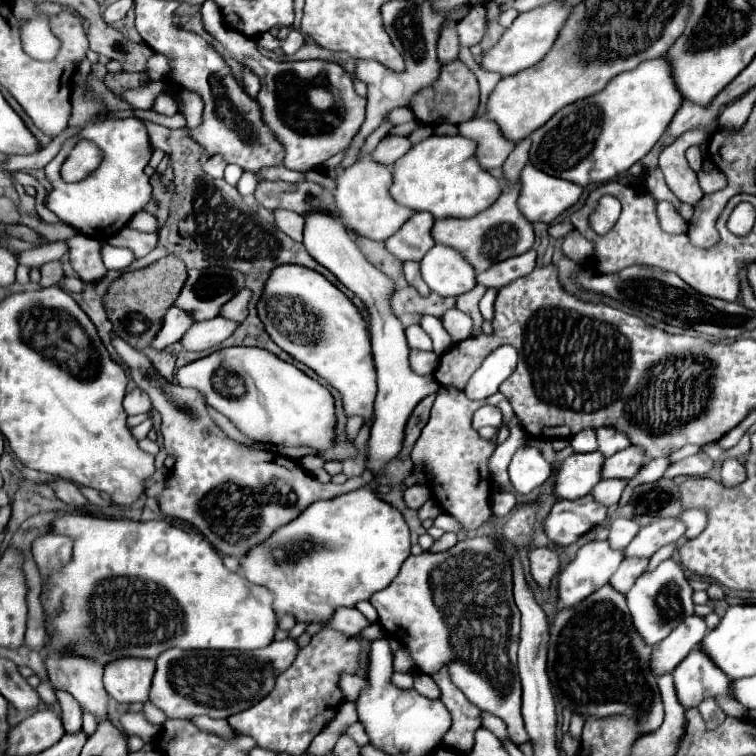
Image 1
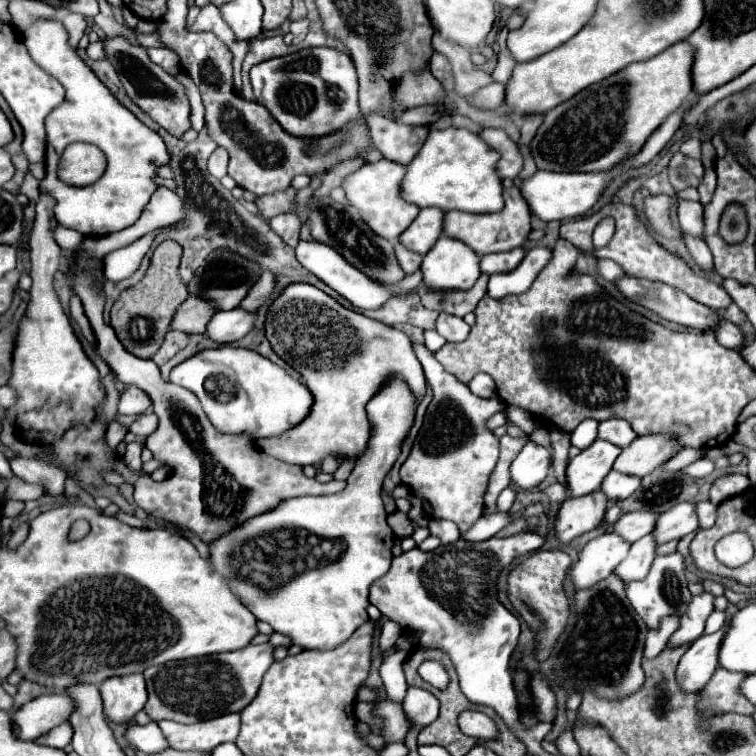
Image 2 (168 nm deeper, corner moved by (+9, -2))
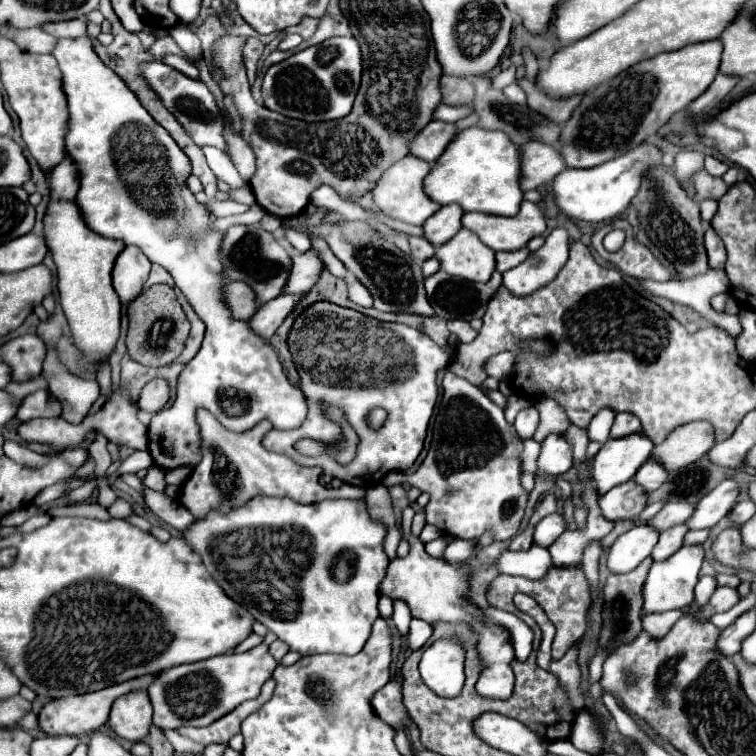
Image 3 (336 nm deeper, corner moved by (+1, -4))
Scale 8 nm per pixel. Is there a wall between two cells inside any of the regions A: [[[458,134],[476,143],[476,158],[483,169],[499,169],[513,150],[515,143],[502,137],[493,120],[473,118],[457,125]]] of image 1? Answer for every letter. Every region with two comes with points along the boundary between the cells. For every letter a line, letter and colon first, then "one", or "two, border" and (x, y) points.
A: one

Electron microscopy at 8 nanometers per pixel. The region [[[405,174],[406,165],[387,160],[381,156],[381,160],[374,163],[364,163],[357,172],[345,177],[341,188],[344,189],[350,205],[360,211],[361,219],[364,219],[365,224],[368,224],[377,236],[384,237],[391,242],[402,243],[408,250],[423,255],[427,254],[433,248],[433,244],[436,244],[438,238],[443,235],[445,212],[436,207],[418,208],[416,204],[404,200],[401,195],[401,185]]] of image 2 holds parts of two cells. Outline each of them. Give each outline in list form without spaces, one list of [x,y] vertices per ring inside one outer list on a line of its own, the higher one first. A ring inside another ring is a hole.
[[[381,156],[381,160],[374,163],[364,163],[357,172],[345,177],[342,187],[345,191],[345,196],[353,208],[360,211],[361,219],[364,219],[365,224],[376,233],[377,236],[384,237],[391,242],[398,242],[402,232],[414,222],[416,216],[420,213],[421,208],[416,207],[416,204],[404,200],[401,195],[402,180],[406,174],[406,165],[396,163],[392,160],[387,160]]]
[[[421,208],[414,222],[402,232],[399,243],[417,254],[427,254],[443,235],[445,212],[441,208]]]

